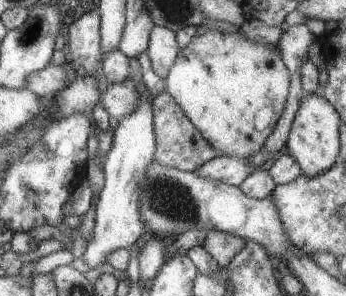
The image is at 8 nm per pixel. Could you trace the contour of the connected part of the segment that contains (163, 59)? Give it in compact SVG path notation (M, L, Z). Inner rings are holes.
M154 26L148 43L148 54L153 71L161 79L167 79L170 67L175 63L180 48L176 42L176 33L164 27Z

